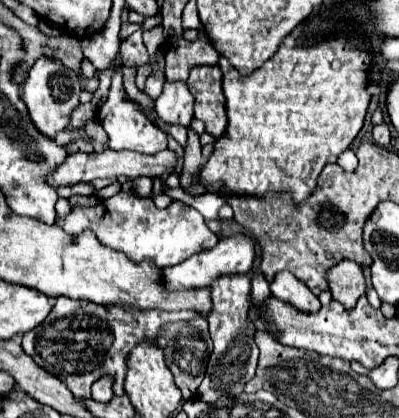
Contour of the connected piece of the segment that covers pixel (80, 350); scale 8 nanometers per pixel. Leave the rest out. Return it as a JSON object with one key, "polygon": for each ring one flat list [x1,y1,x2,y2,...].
{"polygon":[[58,297,44,323,22,335,22,349,40,367,64,381,78,399,88,399,92,383,106,375,114,379,114,395,124,395,124,355,128,355,136,347,136,343,144,339,154,343,162,325,170,321,190,321,194,317,200,315,192,311,140,311,122,307,102,307,92,301,74,301,68,297]]}

